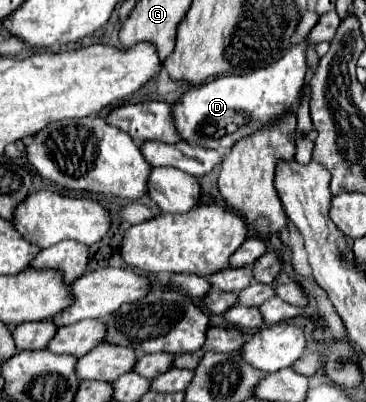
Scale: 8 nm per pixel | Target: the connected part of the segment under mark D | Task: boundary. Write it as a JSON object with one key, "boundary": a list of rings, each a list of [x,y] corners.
{"boundary":[[[298,43],[286,51],[276,63],[248,75],[224,75],[198,87],[190,87],[172,107],[172,119],[182,141],[204,149],[232,147],[238,139],[252,135],[268,125],[274,117],[290,111],[302,97],[306,65],[306,43]]]}

